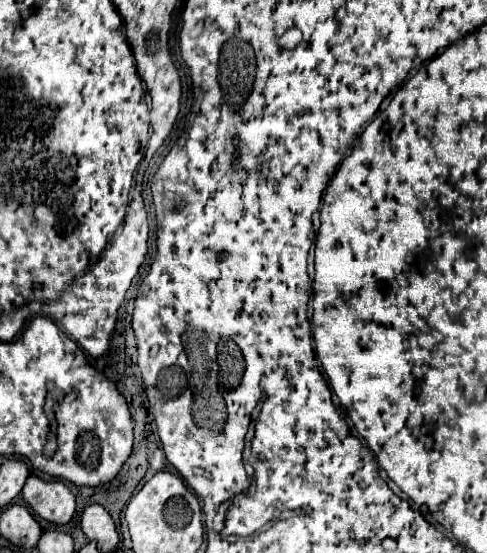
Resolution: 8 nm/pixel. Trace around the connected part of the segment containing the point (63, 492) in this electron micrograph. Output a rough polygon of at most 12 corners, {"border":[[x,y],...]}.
{"border":[[29,476],[23,502],[51,524],[67,524],[75,496],[61,480]]}

